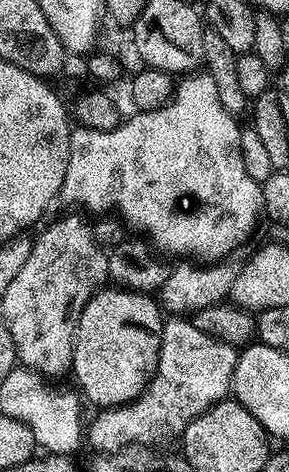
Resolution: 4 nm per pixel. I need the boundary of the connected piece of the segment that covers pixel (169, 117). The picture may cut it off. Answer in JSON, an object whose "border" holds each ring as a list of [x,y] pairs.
{"border":[[[194,71],[188,74],[184,79],[176,82],[171,100],[163,107],[159,107],[150,113],[134,112],[132,116],[133,118],[130,121],[122,120],[111,131],[100,133],[94,129],[77,127],[70,132],[67,175],[63,175],[60,200],[62,202],[66,201],[69,207],[76,207],[86,214],[116,215],[120,217],[134,234],[148,239],[152,248],[158,254],[166,255],[165,253],[170,253],[171,256],[177,257],[173,259],[196,259],[201,263],[216,263],[233,255],[229,253],[235,252],[252,235],[257,220],[262,220],[261,186],[258,181],[251,179],[251,175],[247,175],[247,167],[243,167],[243,155],[241,154],[242,126],[237,125],[238,118],[234,114],[224,109],[215,83],[212,81],[212,75],[206,71]]]}

